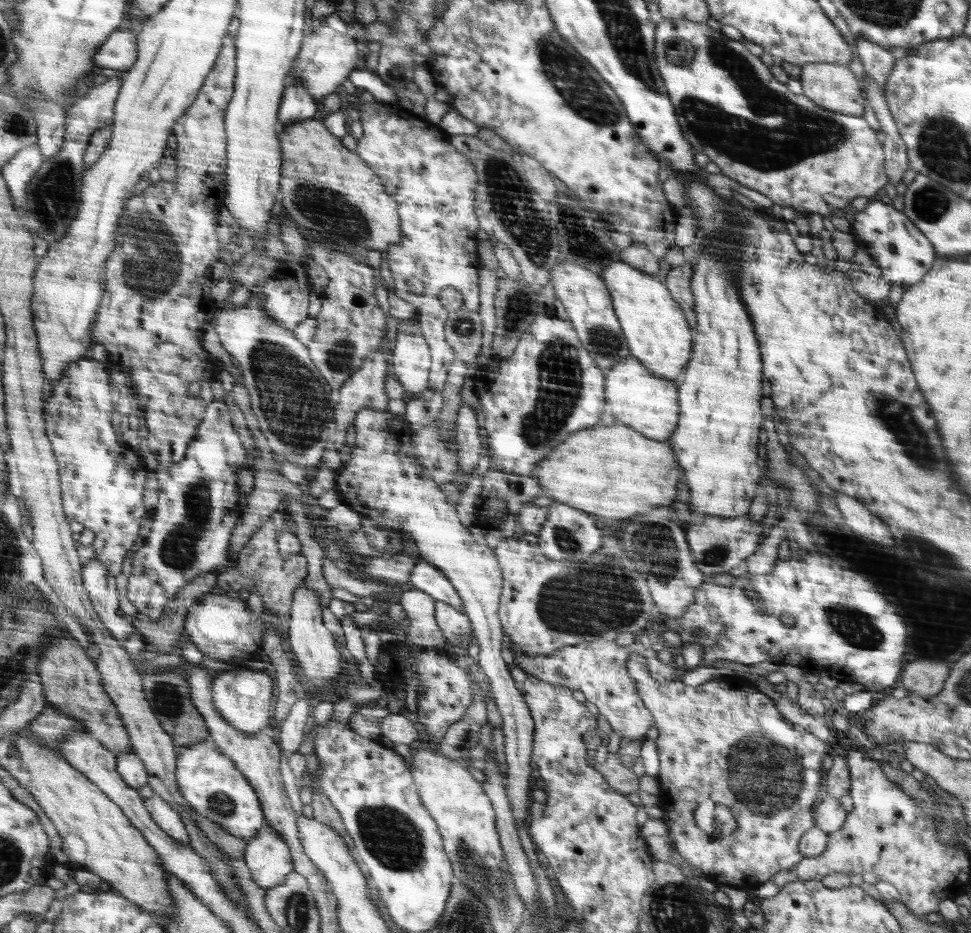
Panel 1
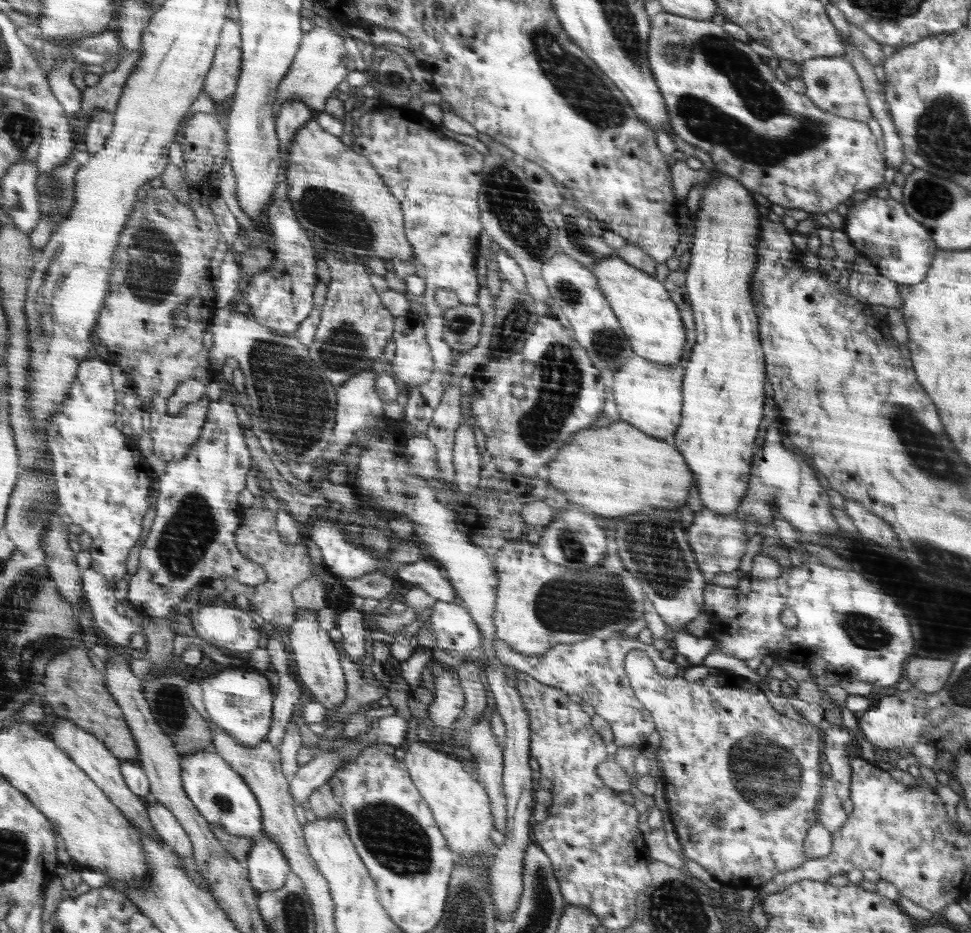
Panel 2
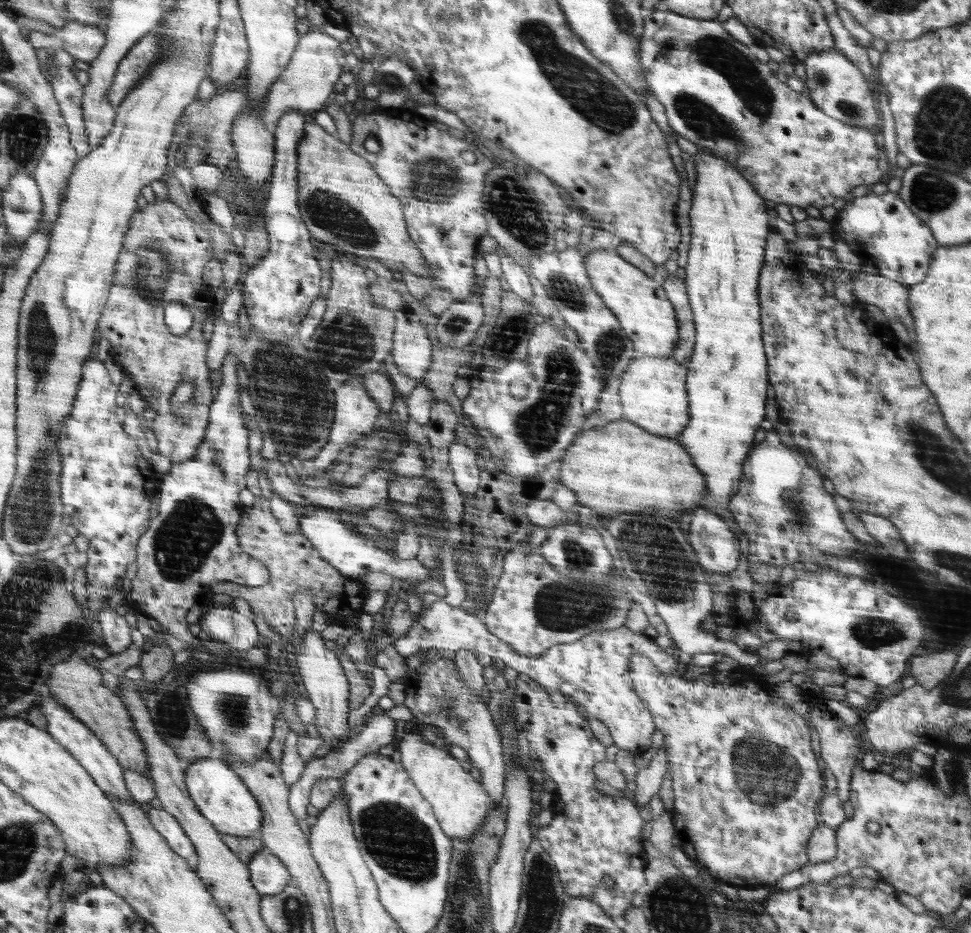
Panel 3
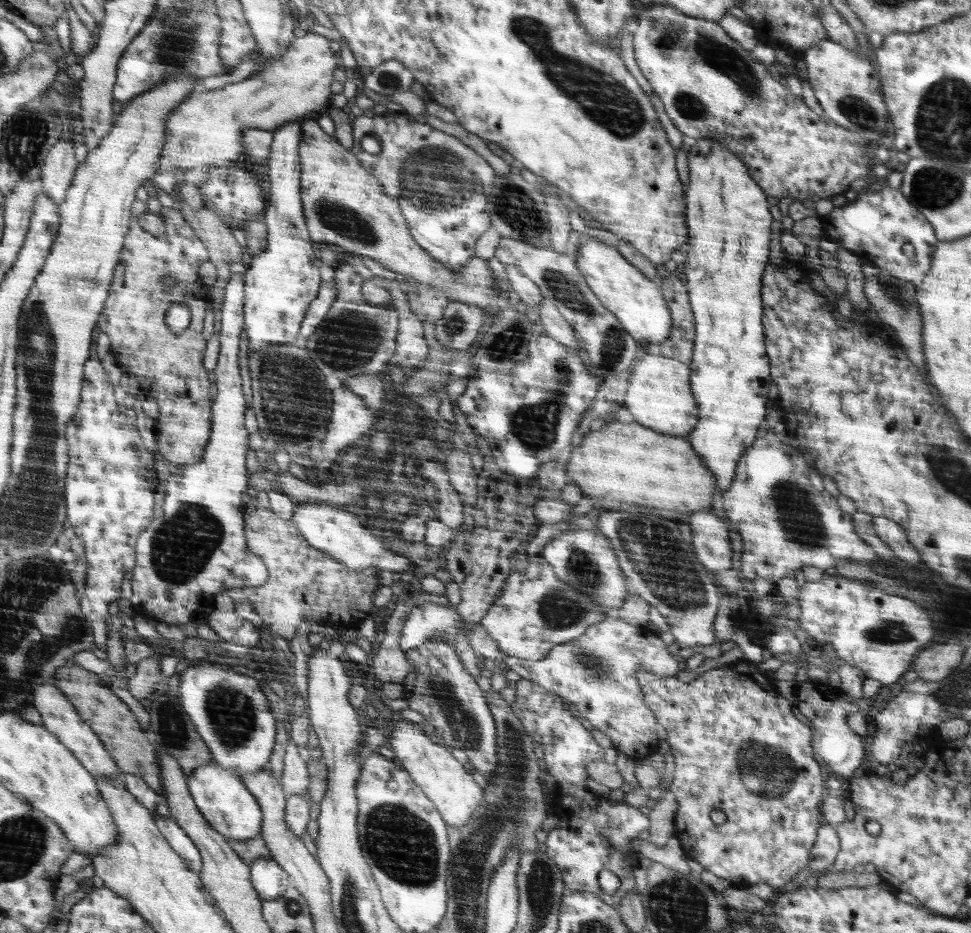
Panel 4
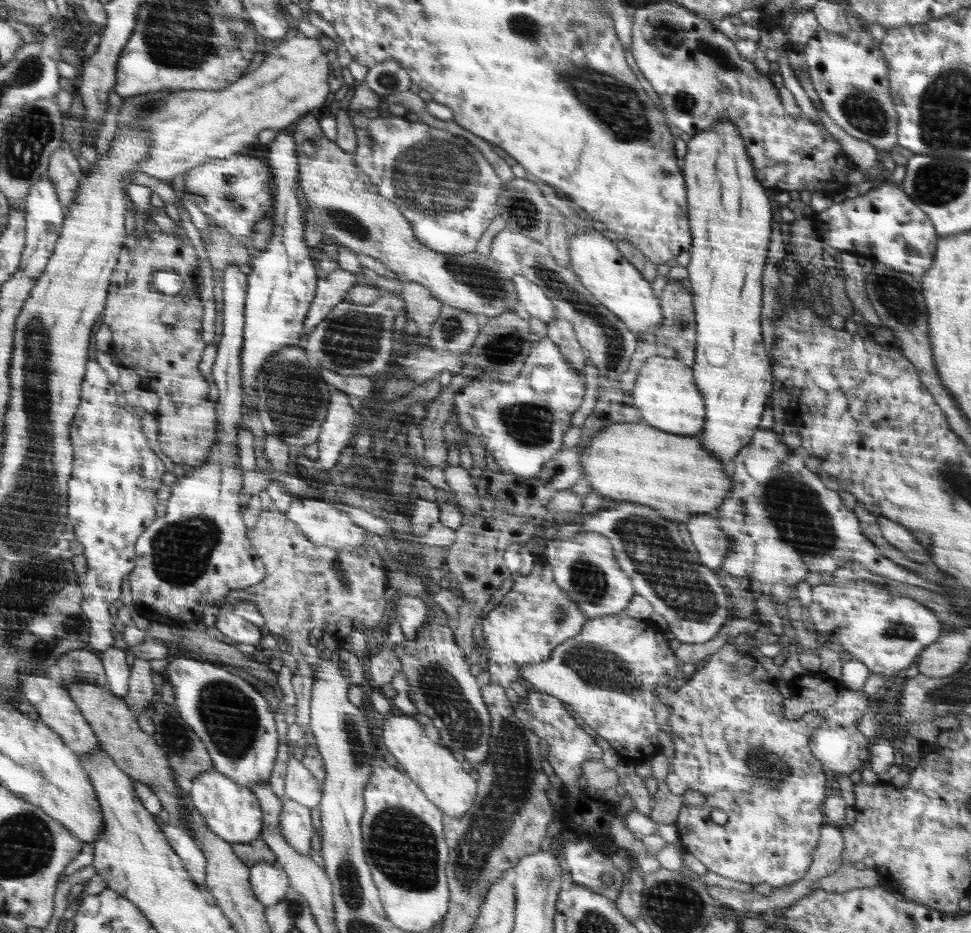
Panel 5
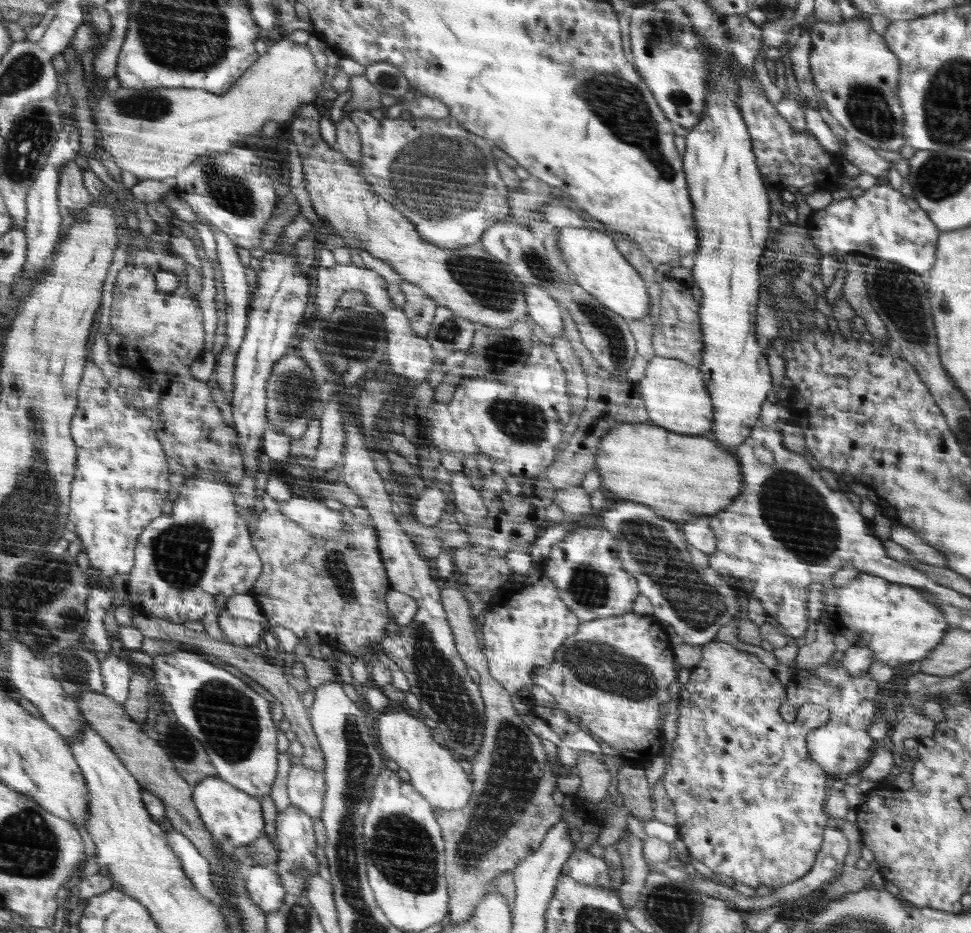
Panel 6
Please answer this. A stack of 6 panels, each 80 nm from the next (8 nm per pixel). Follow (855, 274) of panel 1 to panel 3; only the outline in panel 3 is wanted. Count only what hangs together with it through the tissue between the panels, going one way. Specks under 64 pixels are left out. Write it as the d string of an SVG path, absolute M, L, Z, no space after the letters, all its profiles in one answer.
M857 275L851 280L851 293L863 302L882 321L900 320L913 329L913 318L908 308L910 285L877 275Z

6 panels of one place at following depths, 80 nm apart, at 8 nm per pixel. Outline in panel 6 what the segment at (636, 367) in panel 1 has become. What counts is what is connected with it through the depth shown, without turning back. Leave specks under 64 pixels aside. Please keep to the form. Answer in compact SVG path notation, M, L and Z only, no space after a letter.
M654 357L648 361L645 375L639 380L640 394L648 413L648 422L660 428L684 434L702 434L713 426L714 403L702 371L695 365L668 357Z

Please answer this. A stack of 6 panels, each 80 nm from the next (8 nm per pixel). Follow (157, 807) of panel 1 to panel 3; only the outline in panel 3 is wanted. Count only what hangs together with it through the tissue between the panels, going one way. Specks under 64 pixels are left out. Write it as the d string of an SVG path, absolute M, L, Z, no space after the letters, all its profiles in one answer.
M150 806L147 816L150 816L151 823L164 837L164 840L167 840L171 848L181 857L184 857L184 860L187 860L191 868L198 866L199 857L195 851L195 845L192 844L190 837L186 836L182 825L175 816L172 816L172 813L168 813L162 808Z

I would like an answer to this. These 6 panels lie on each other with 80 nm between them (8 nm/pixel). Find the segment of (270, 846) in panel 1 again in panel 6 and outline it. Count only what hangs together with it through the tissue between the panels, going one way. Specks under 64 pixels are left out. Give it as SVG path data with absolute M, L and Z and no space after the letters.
M251 866L245 869L247 891L264 914L278 910L285 897L285 888L274 867Z

